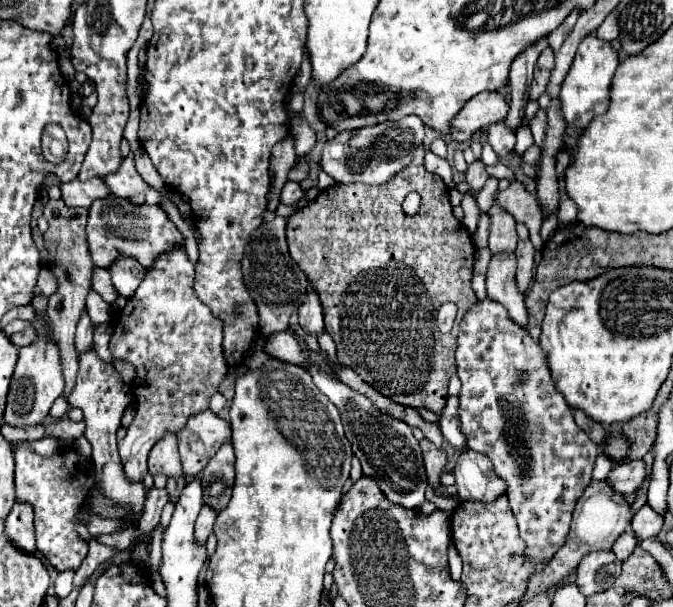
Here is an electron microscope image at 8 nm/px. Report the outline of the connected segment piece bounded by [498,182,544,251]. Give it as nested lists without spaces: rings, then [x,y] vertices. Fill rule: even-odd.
[[[520,182],[510,184],[504,192],[498,192],[498,204],[504,212],[512,214],[516,222],[526,224],[530,233],[530,240],[536,251],[541,251],[544,242],[540,238],[540,226],[542,226],[542,212],[538,208],[538,202],[534,196],[530,196]]]

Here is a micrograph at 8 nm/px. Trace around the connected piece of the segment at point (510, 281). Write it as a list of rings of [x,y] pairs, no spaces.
[[[492,256],[486,274],[488,298],[502,304],[508,316],[522,328],[528,328],[528,310],[524,304],[524,294],[516,284],[516,260],[514,256]]]

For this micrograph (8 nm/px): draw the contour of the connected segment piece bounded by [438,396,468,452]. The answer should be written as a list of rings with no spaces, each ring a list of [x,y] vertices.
[[[450,396],[450,400],[446,402],[446,412],[442,412],[442,420],[438,424],[440,424],[444,438],[450,442],[450,446],[454,450],[458,450],[458,452],[468,450],[466,434],[462,432],[460,418],[458,418],[458,396]]]

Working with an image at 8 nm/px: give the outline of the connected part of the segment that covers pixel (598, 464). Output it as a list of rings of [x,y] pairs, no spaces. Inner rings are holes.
[[[600,452],[594,462],[594,480],[604,480],[610,474],[610,470],[612,470],[612,460],[604,452]]]

